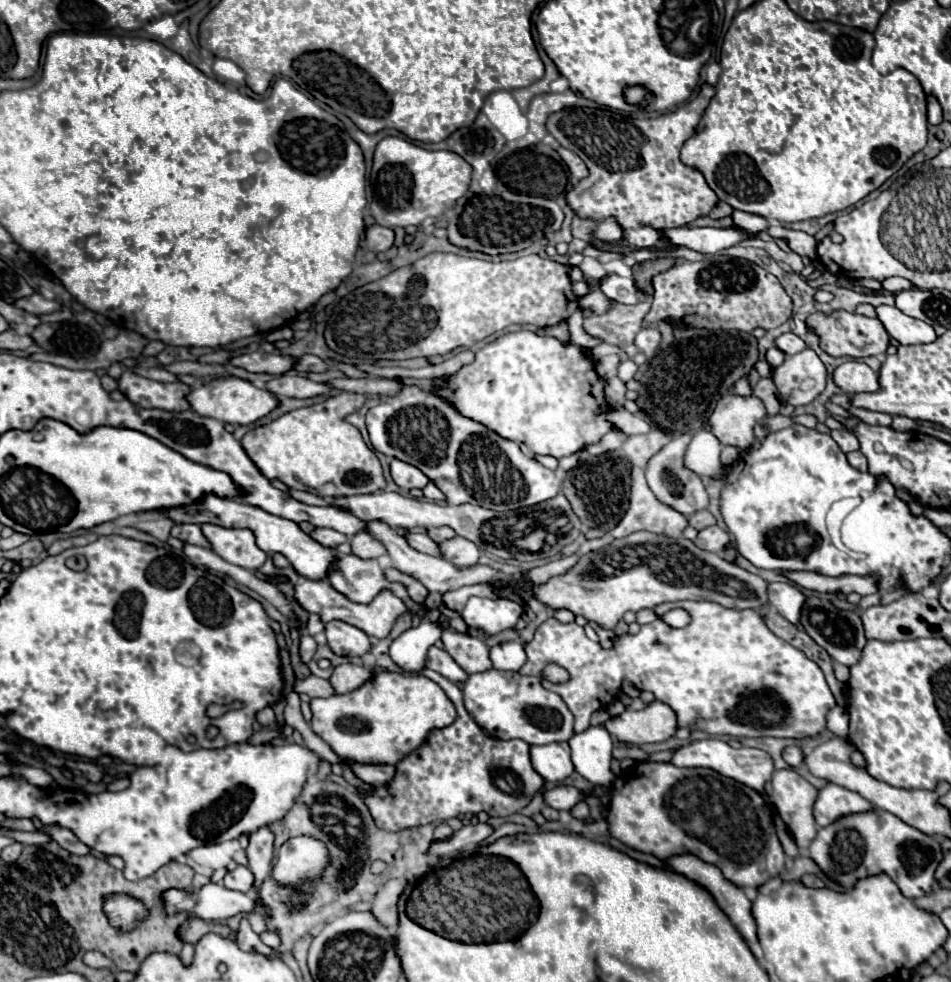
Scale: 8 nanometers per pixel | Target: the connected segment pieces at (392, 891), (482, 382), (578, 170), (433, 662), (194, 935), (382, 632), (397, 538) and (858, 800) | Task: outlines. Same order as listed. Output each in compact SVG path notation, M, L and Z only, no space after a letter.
M389 880L383 884L383 888L375 894L373 902L371 902L371 914L373 918L385 926L385 928L393 928L397 926L397 900L399 894L405 890L405 880Z
M517 330L499 336L475 352L475 360L451 374L445 384L429 388L453 408L501 438L525 444L533 454L553 456L557 460L571 456L585 446L601 442L601 438L613 430L607 420L609 404L605 400L605 380L597 372L597 362L573 342L563 342L553 336L539 336L531 330Z
M559 148L557 150L559 154L561 154L561 158L563 158L563 162L569 166L569 172L571 172L571 176L573 178L577 178L577 180L581 180L581 178L587 178L587 166L583 164L583 160L575 154L575 152L569 152L567 148Z
M437 646L429 648L425 666L431 668L431 670L435 670L435 672L439 672L439 674L443 674L451 682L465 682L467 680L467 672L457 666L457 662L449 656L449 652L439 650Z
M189 918L181 928L179 928L179 938L183 942L189 942L189 944L197 944L207 932L215 932L223 938L231 936L231 930L223 924L213 924L213 922L205 922L205 920L197 920L197 918Z
M305 580L305 582L299 582L295 586L295 598L297 602L307 610L307 612L317 612L321 614L321 620L323 622L331 622L331 620L341 620L341 622L347 622L347 624L353 624L357 628L361 628L365 634L369 636L377 636L377 638L385 638L389 632L391 632L391 626L395 624L395 620L399 618L399 614L405 612L405 604L393 596L389 590L383 590L375 596L373 602L369 604L355 604L351 602L349 598L345 598L343 594L339 594L331 584L327 584L327 580Z
M369 522L369 528L373 528L373 532L369 532L369 534L373 534L375 538L379 538L379 540L383 542L383 546L387 548L387 554L389 554L389 558L391 558L393 568L397 568L397 570L401 570L401 572L405 572L405 574L417 578L417 580L429 590L429 596L427 596L427 600L425 600L425 606L427 606L427 608L437 608L437 606L441 604L441 596L443 596L445 592L455 590L455 588L461 588L461 586L465 586L465 584L483 582L483 584L495 586L497 580L503 580L503 582L507 582L507 584L511 582L507 574L501 574L501 572L497 572L497 570L493 570L493 568L487 568L487 566L471 566L471 568L459 570L459 568L455 568L453 564L449 564L449 560L445 560L445 558L441 558L441 556L421 554L421 552L409 548L409 544L405 544L405 538L403 538L401 534L393 532L393 530L391 530L387 524L383 524L383 522Z
M827 784L825 788L819 790L813 814L819 826L829 826L843 816L857 812L871 812L871 810L873 804L869 804L869 800L865 800L857 792L851 792L837 784Z

